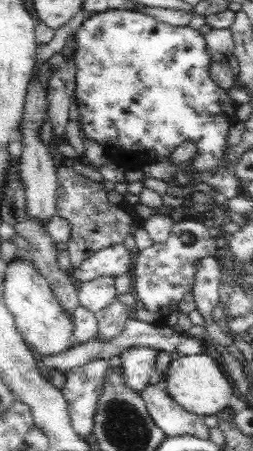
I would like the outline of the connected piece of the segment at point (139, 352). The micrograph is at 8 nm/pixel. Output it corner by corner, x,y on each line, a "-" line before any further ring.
130,348
121,354
122,375
128,389
140,393
149,383
148,374
155,370
158,351
154,348

